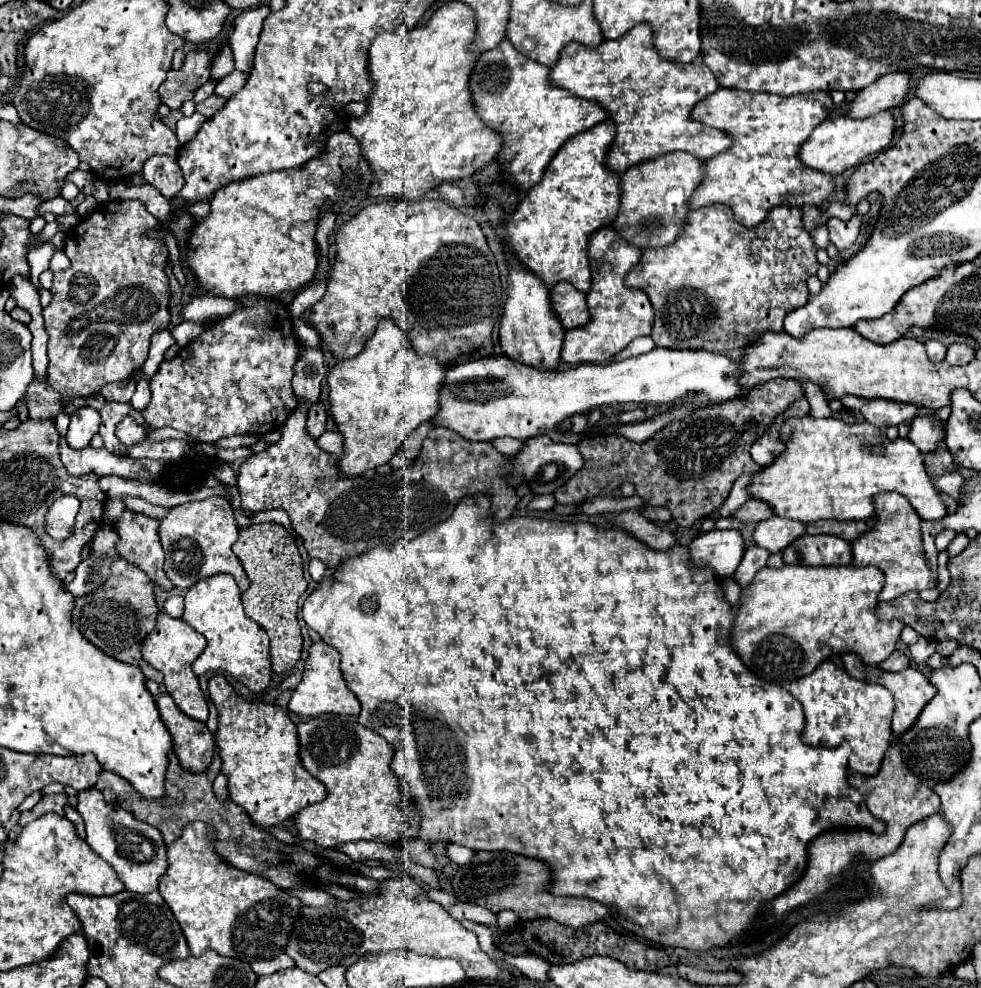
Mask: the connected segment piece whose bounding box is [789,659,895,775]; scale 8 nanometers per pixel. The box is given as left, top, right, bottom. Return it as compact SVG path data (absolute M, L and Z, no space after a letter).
M831 659L823 661L813 673L793 681L789 693L803 705L805 729L801 739L811 747L837 747L849 743L853 757L849 769L863 775L879 773L883 755L891 741L891 715L895 701L881 685L851 679L845 669L839 669Z

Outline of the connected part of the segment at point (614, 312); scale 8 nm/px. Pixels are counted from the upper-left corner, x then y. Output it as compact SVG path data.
M603 227L589 237L589 267L591 267L591 289L587 293L587 307L591 321L585 327L565 333L565 343L561 351L563 363L607 363L613 355L625 349L633 339L651 335L653 327L653 307L649 297L639 289L627 289L623 277L641 259L641 249L625 243L615 229Z

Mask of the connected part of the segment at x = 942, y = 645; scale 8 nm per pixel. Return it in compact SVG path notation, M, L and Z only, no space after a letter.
M955 639L938 641L936 644L936 652L938 652L942 657L947 658L952 655L957 646L958 642Z

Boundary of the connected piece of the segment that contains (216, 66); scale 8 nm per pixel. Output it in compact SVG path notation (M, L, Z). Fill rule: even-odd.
M225 45L219 55L215 57L213 61L213 67L211 67L211 79L223 79L227 73L231 73L235 69L233 65L233 53L229 49L229 45Z

